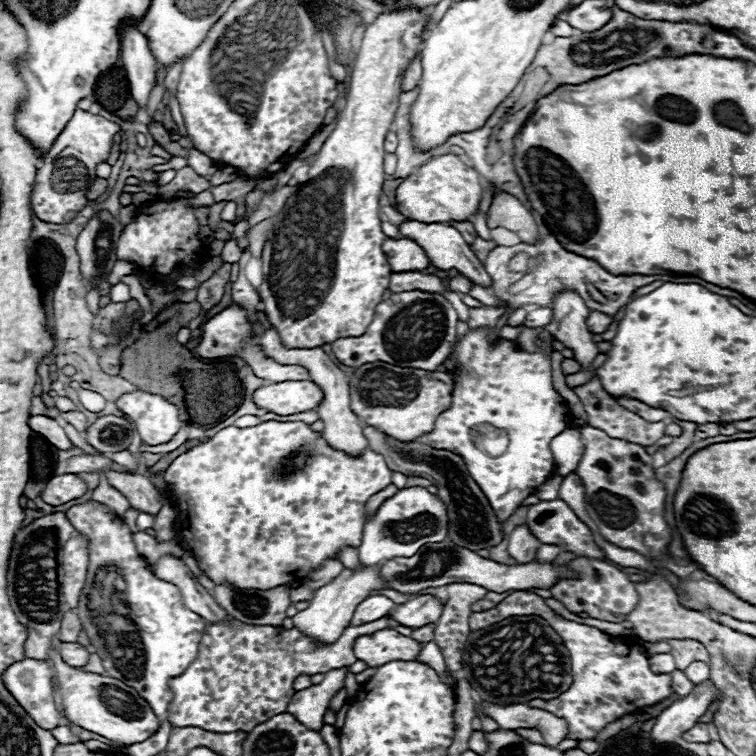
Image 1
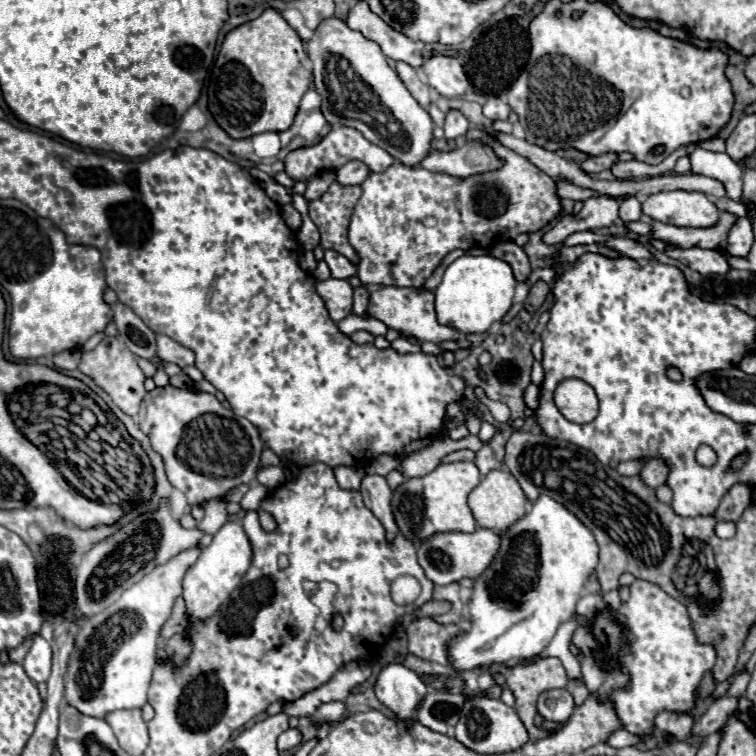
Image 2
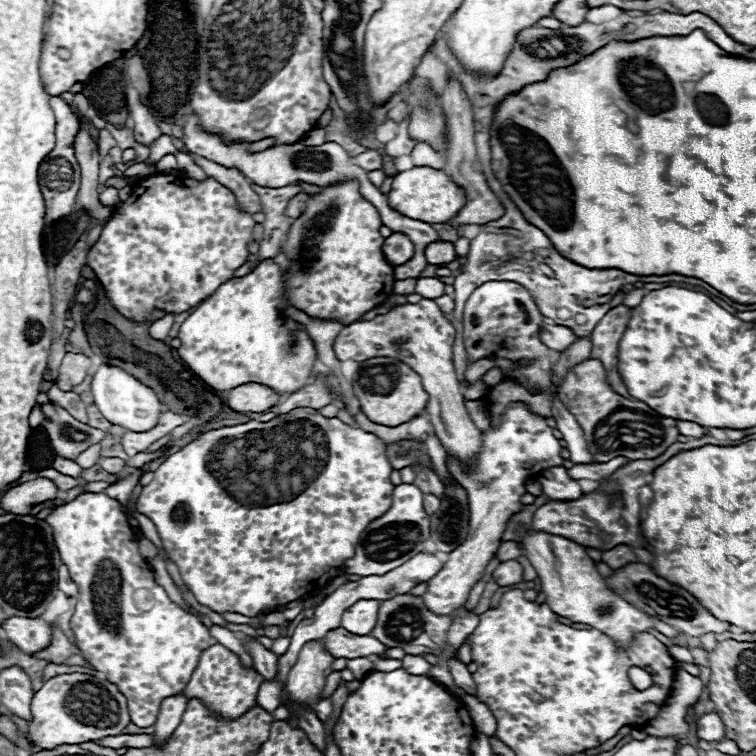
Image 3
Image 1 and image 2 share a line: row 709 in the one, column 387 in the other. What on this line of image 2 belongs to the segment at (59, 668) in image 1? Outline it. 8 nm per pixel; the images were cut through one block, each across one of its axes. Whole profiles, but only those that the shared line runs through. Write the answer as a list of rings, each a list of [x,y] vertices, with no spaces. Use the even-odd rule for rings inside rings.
[[[338,18],[324,20],[314,38],[306,44],[314,64],[314,82],[322,96],[322,114],[336,126],[350,126],[362,132],[370,142],[390,152],[406,166],[418,166],[430,150],[432,118],[414,96],[404,88],[400,76],[388,66],[380,46],[360,32],[354,32]]]

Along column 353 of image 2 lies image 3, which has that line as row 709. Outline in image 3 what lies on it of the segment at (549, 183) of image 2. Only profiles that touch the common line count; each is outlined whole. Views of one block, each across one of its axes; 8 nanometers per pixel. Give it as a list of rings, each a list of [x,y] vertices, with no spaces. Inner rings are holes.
[[[214,644],[202,652],[200,664],[196,666],[196,672],[192,674],[188,686],[184,688],[184,694],[188,698],[204,700],[208,708],[234,720],[242,716],[250,706],[256,706],[256,694],[260,684],[262,684],[262,676],[256,670],[242,668],[236,654],[232,654],[222,644]]]

